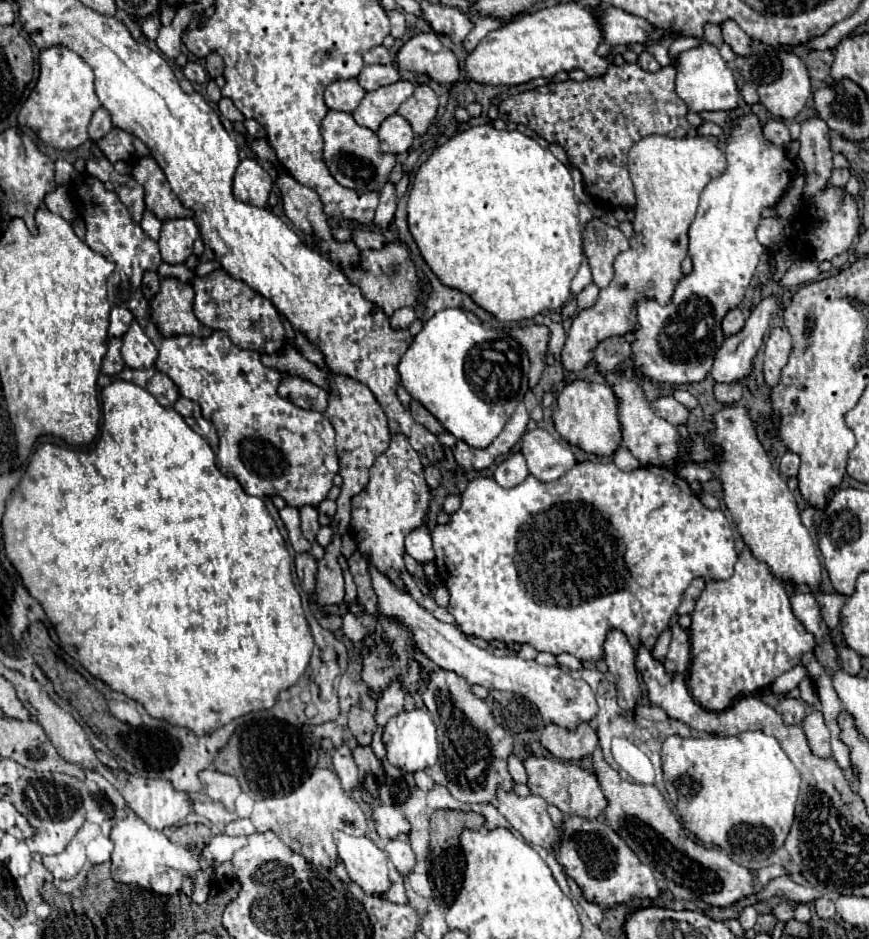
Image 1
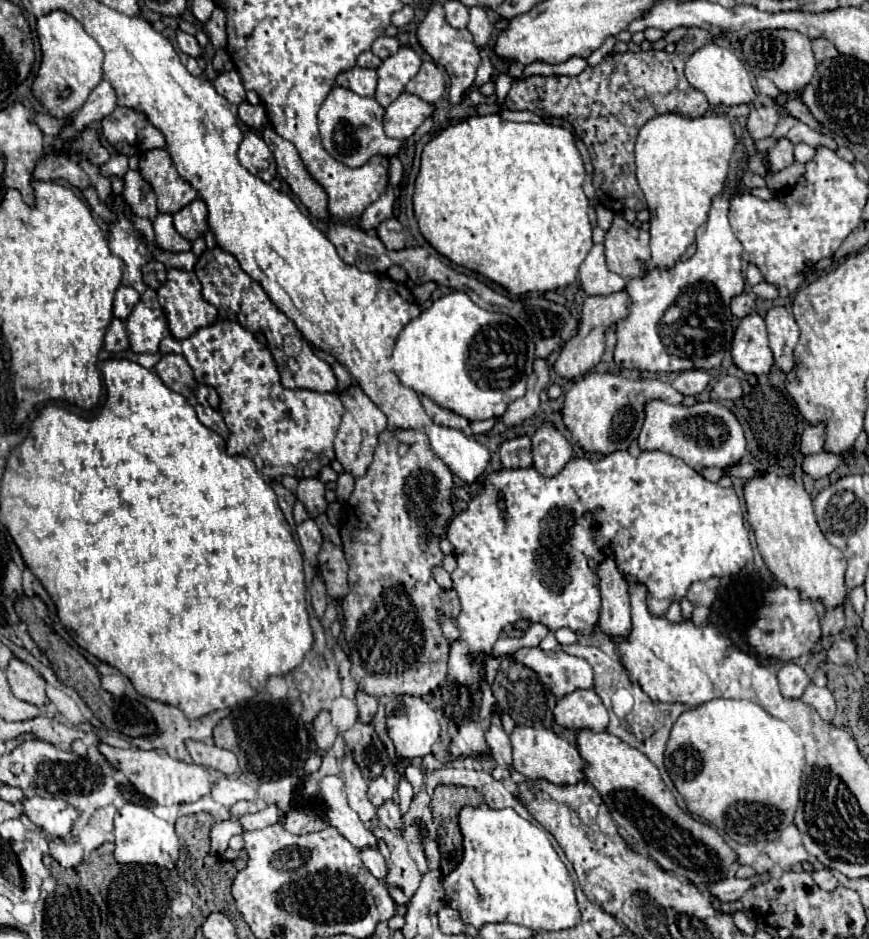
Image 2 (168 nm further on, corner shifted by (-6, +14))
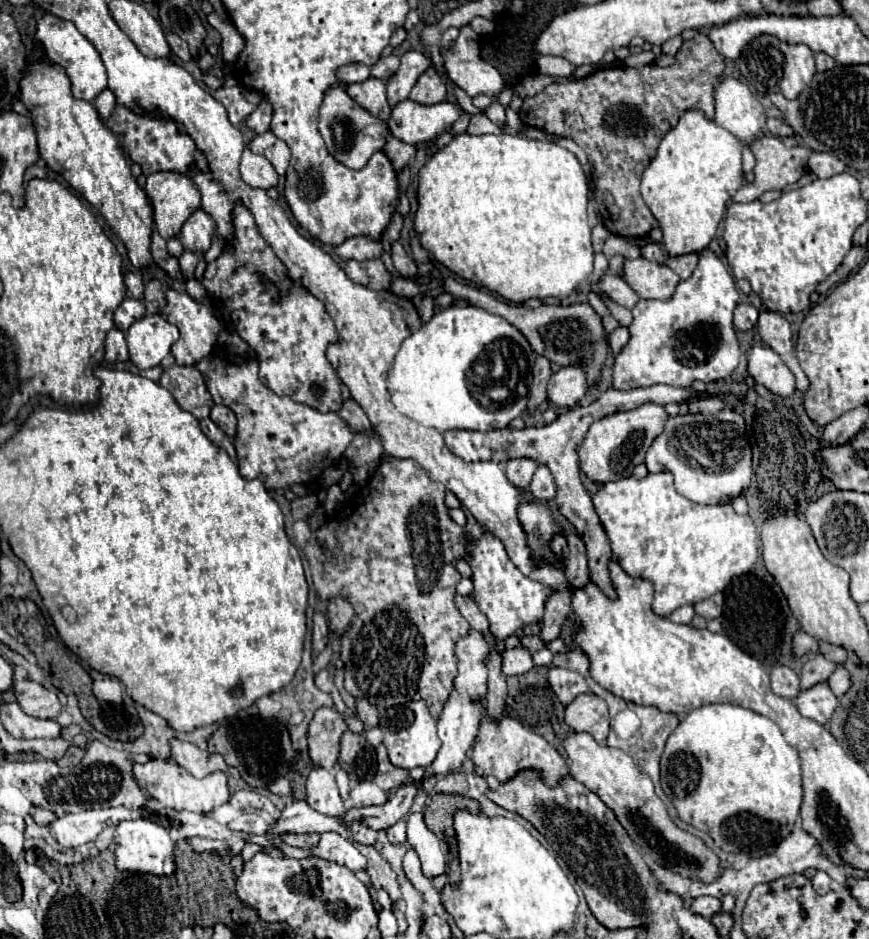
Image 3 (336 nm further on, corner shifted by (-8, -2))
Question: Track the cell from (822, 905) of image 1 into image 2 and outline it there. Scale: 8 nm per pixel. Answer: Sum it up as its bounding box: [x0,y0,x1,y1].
[812,868,838,890]

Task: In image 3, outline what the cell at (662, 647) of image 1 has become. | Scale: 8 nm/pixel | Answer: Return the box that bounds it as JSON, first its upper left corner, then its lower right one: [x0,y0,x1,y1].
[668,604,694,624]

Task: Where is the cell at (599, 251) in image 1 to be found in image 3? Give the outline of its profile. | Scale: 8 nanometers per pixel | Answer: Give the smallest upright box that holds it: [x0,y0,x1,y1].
[622,256,680,300]

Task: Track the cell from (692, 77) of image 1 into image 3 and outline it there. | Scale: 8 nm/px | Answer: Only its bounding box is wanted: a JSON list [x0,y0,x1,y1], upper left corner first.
[714,76,766,142]

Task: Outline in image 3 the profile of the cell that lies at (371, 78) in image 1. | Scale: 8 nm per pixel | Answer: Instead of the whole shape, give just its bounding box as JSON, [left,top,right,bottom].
[338,64,370,84]

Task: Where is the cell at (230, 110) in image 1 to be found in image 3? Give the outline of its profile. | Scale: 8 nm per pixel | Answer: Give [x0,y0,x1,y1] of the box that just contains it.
[212,86,254,126]

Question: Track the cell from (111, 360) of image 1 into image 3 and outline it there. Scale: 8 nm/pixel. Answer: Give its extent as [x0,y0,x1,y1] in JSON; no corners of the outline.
[106,328,128,362]

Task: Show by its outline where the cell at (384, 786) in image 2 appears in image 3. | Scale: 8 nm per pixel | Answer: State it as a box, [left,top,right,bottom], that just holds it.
[350,782,388,808]

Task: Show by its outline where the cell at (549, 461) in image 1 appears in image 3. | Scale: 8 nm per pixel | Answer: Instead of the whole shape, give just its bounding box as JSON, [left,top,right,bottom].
[530,464,556,500]

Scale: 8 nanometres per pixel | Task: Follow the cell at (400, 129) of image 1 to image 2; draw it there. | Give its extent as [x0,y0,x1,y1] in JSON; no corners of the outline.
[384,92,434,140]

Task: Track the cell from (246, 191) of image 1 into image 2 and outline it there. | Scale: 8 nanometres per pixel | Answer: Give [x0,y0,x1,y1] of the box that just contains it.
[238,130,276,182]

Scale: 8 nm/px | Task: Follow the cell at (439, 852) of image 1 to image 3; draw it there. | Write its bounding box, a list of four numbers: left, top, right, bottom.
[424,794,480,884]

